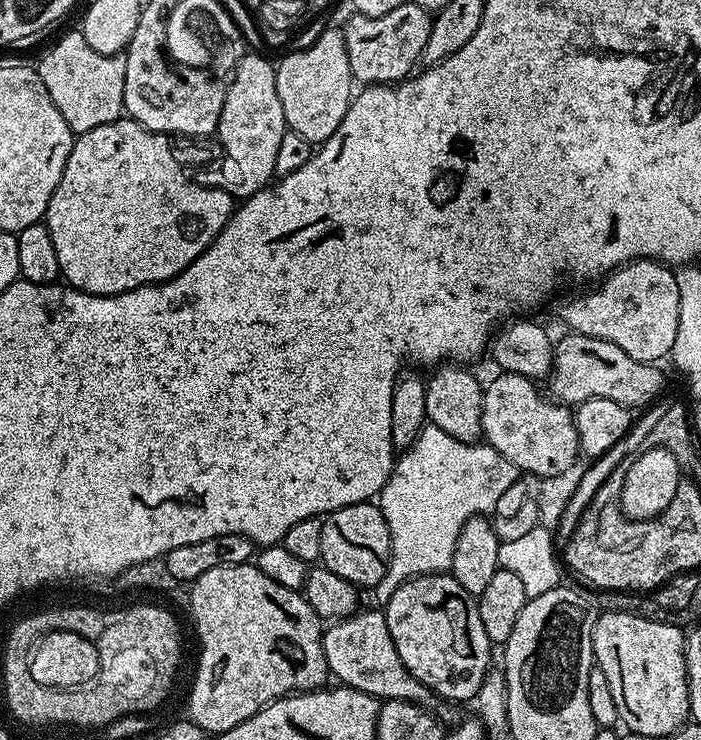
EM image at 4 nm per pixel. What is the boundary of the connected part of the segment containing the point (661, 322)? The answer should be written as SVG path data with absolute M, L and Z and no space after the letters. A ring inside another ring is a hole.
M634 260L589 288L589 292L566 301L560 308L560 316L571 331L614 342L630 358L647 364L656 364L671 353L674 334L678 334L680 299L676 273L669 265L658 260Z

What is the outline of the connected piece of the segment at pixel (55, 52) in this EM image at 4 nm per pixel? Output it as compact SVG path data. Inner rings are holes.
M72 30L41 58L38 71L50 98L54 98L54 106L58 106L58 114L66 118L73 134L89 132L94 130L94 126L106 126L110 122L121 119L124 112L124 83L126 82L126 62L123 55L98 54L98 50L90 50L86 38L79 30Z

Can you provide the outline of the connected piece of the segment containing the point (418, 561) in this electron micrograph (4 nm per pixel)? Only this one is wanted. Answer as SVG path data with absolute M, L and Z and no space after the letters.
M425 423L415 442L399 453L398 459L393 463L390 478L378 497L380 509L386 518L386 526L390 526L392 557L388 563L386 578L382 578L382 582L378 582L374 589L377 605L387 604L390 594L394 594L400 584L412 580L415 576L429 576L435 572L447 573L452 566L452 553L448 549L453 547L460 528L472 516L491 513L498 498L506 494L510 480L507 472L512 471L510 461L497 456L496 451L488 447L487 443L458 442L458 438L450 438L446 430Z

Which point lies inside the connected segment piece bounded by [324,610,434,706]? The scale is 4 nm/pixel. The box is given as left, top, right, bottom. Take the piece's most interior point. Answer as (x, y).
(359, 651)

